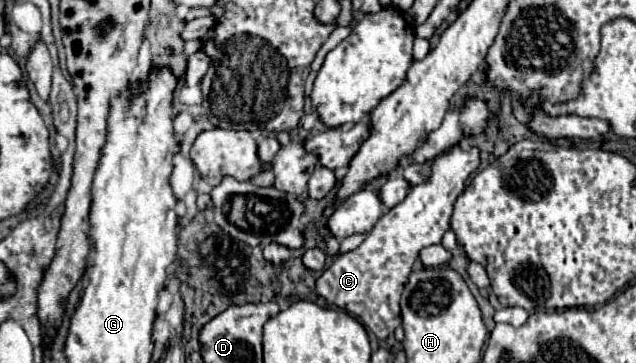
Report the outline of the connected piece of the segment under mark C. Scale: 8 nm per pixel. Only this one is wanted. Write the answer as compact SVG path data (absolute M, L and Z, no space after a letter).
M455 147L451 153L437 157L431 163L431 179L423 185L417 185L409 191L405 201L401 201L397 207L389 209L377 225L371 229L369 237L353 251L337 257L329 269L323 271L323 275L317 279L317 293L325 297L329 303L337 305L339 309L355 315L371 333L375 333L377 339L387 339L399 325L401 325L401 309L399 309L399 297L405 287L407 275L411 273L411 267L423 247L441 243L443 233L449 229L449 219L453 211L453 203L465 189L467 177L479 167L479 151L463 151L461 147Z

